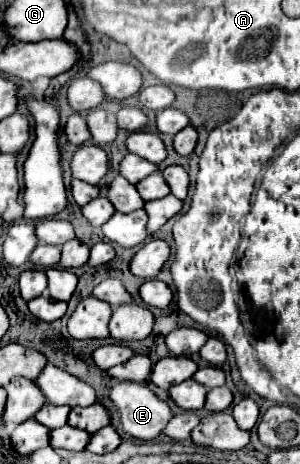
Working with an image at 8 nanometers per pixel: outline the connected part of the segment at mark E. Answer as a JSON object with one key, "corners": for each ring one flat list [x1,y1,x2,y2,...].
{"corners":[[120,382,110,390,110,400,120,410,120,422,128,436,136,440,156,440,174,412,144,382]]}

